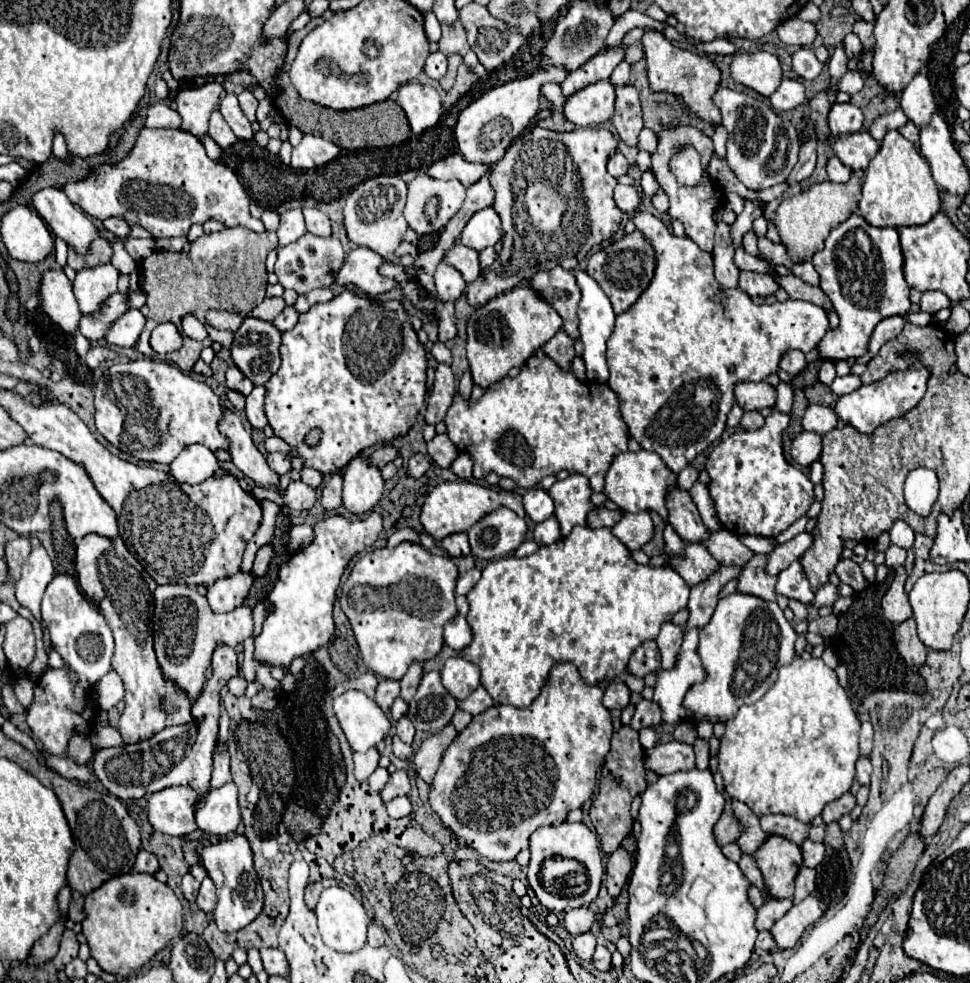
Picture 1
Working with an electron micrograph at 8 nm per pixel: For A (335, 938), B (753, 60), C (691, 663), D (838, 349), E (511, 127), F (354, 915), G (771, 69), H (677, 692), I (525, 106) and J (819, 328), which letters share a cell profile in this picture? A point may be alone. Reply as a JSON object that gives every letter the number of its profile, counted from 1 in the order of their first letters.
{"A":1,"B":2,"C":3,"D":4,"E":5,"F":1,"G":2,"H":3,"I":5,"J":6}

